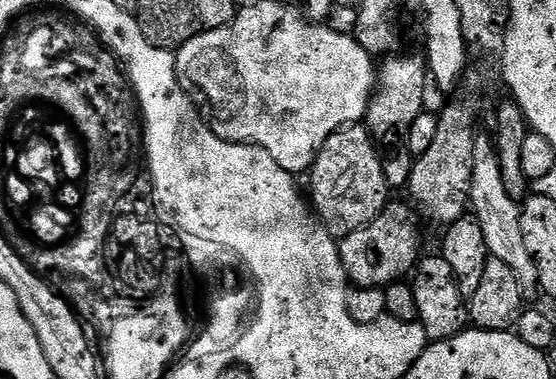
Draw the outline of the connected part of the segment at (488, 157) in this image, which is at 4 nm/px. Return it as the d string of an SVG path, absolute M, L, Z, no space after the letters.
M482 140L474 144L474 175L470 181L469 205L473 217L477 218L480 228L484 228L484 240L487 251L500 259L518 277L523 291L530 292L538 286L538 270L534 267L532 256L528 252L528 244L524 244L524 228L520 228L522 212L519 203L508 196L508 188L504 188L504 176L498 163L498 151Z

